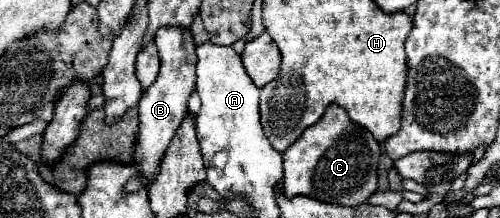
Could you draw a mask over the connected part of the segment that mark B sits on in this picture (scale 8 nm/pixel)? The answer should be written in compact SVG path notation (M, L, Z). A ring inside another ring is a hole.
M163 26L157 30L157 40L159 48L159 58L161 58L161 72L157 80L145 90L143 98L139 100L139 134L137 134L137 158L135 162L139 164L145 182L151 182L157 168L159 160L165 154L175 130L179 128L183 116L187 114L187 100L191 92L195 90L195 42L191 30L181 30L181 26Z

